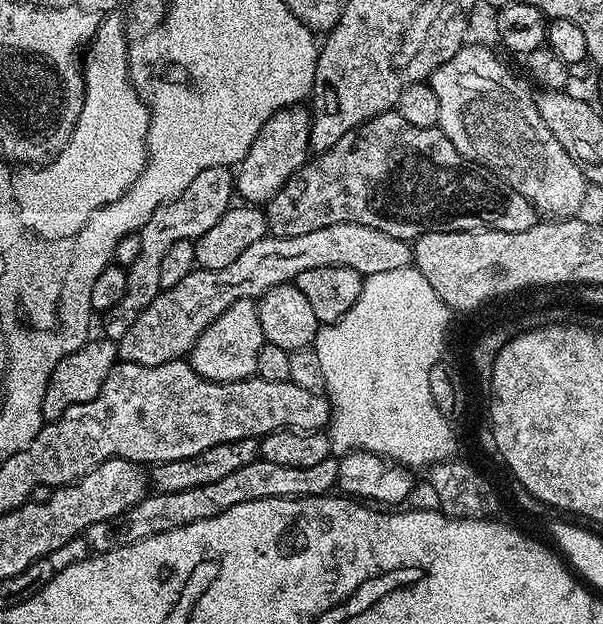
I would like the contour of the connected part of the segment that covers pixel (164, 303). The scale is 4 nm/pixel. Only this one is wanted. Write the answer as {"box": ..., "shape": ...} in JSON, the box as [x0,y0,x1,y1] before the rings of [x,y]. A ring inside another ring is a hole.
{"box":[117,222,413,366],"shape":[[[342,222],[329,224],[329,228],[317,228],[317,232],[305,232],[305,236],[289,236],[288,238],[268,236],[257,240],[257,244],[245,248],[245,252],[241,252],[241,256],[237,256],[237,260],[229,264],[229,268],[220,270],[196,268],[192,274],[185,276],[185,280],[181,280],[181,284],[173,284],[173,288],[160,290],[153,304],[149,304],[149,308],[145,308],[145,312],[141,312],[137,320],[133,320],[133,328],[129,328],[125,336],[121,336],[121,340],[117,343],[119,358],[142,366],[180,361],[184,356],[190,355],[191,348],[201,336],[201,332],[205,332],[205,328],[209,328],[209,324],[213,324],[213,320],[217,320],[217,316],[221,316],[225,308],[229,308],[242,298],[258,300],[262,298],[266,290],[274,286],[280,286],[286,282],[294,283],[296,276],[301,272],[309,272],[309,268],[344,266],[353,268],[357,273],[366,276],[377,272],[390,272],[393,268],[405,268],[412,265],[412,262],[413,246],[408,239],[385,236],[385,232],[377,232],[377,228],[369,228],[365,224]]]}

